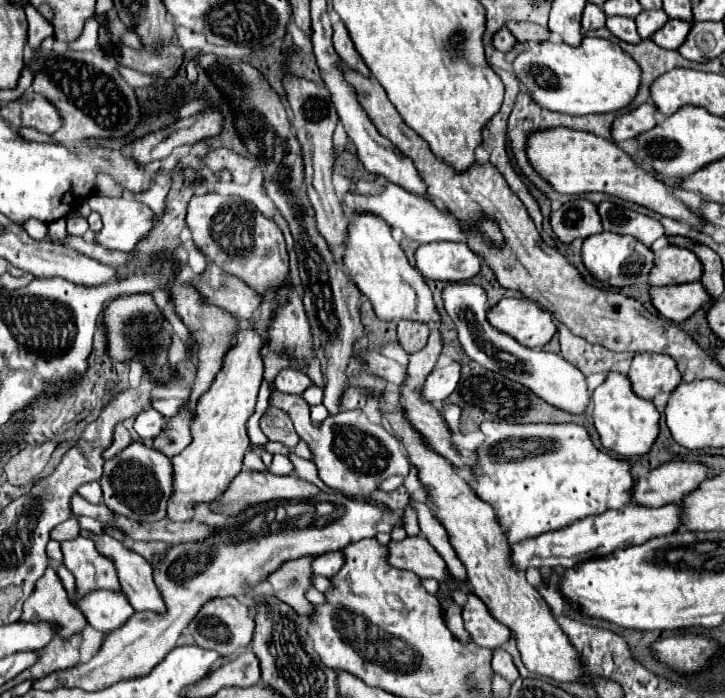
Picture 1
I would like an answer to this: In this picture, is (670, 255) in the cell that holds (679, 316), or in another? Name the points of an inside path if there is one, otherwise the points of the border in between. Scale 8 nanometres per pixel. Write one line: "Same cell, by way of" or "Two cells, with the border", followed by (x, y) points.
Two cells, with the border (650, 286), (661, 287), (699, 281)

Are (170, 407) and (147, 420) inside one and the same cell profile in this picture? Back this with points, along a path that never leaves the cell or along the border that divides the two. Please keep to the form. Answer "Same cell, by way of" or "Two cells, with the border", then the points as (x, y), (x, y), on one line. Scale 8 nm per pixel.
Two cells, with the border (149, 406), (153, 407), (157, 412), (160, 412), (167, 419)

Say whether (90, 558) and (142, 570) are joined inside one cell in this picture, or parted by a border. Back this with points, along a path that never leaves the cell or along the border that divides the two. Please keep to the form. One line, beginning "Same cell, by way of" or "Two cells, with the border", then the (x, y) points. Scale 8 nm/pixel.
Two cells, with the border (81, 534), (92, 538), (97, 550), (114, 562), (120, 582), (120, 591)

